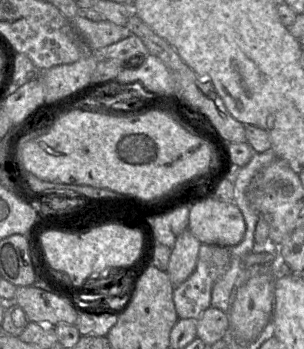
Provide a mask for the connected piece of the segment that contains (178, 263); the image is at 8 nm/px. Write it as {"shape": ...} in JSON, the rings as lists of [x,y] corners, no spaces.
{"shape":[[[188,228],[177,237],[166,271],[174,287],[179,286],[194,272],[200,245],[200,241]]]}

